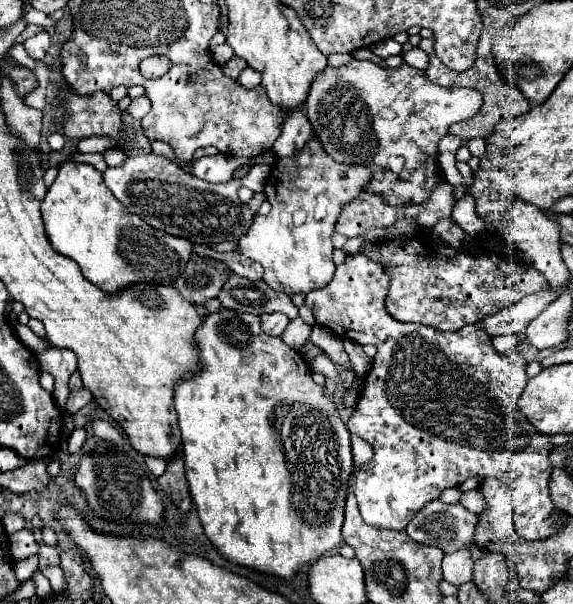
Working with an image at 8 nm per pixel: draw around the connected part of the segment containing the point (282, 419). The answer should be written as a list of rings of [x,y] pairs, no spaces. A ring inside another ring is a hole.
[[[230,309],[210,313],[204,317],[202,325],[196,331],[196,343],[200,351],[202,369],[188,381],[176,383],[176,411],[178,423],[182,431],[182,451],[186,461],[186,477],[190,485],[192,503],[198,511],[200,523],[204,527],[204,535],[208,541],[218,549],[218,553],[234,565],[256,569],[260,573],[278,577],[278,579],[294,579],[302,565],[316,561],[320,555],[332,551],[342,541],[342,523],[344,523],[344,505],[348,495],[348,479],[352,475],[352,447],[350,447],[350,431],[346,429],[344,421],[340,419],[332,399],[324,393],[324,385],[316,385],[312,381],[312,373],[308,363],[302,359],[300,353],[290,349],[280,337],[270,337],[260,329],[260,317],[256,315],[242,315]]]

